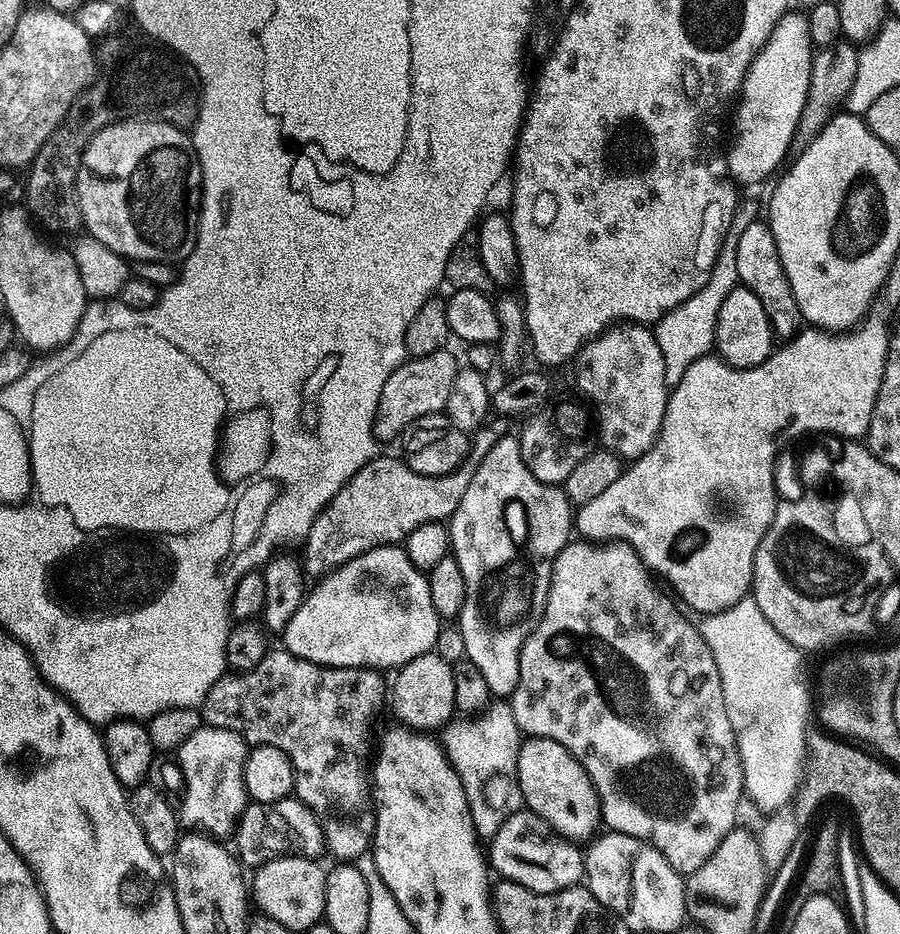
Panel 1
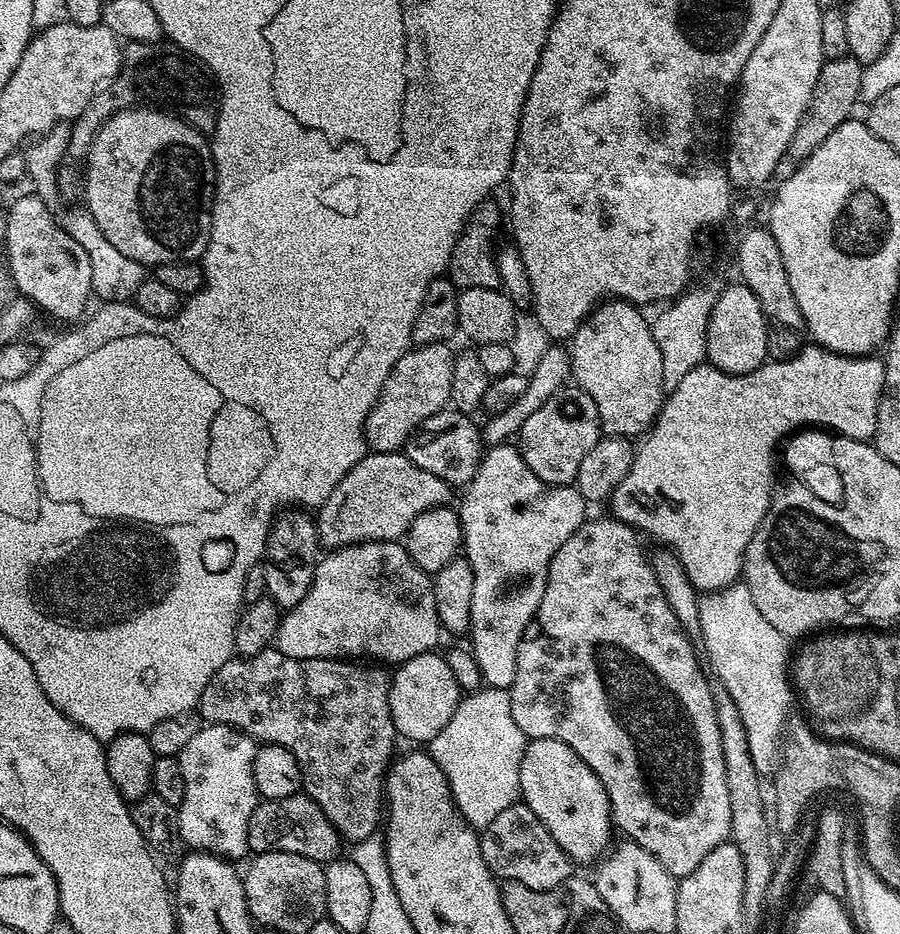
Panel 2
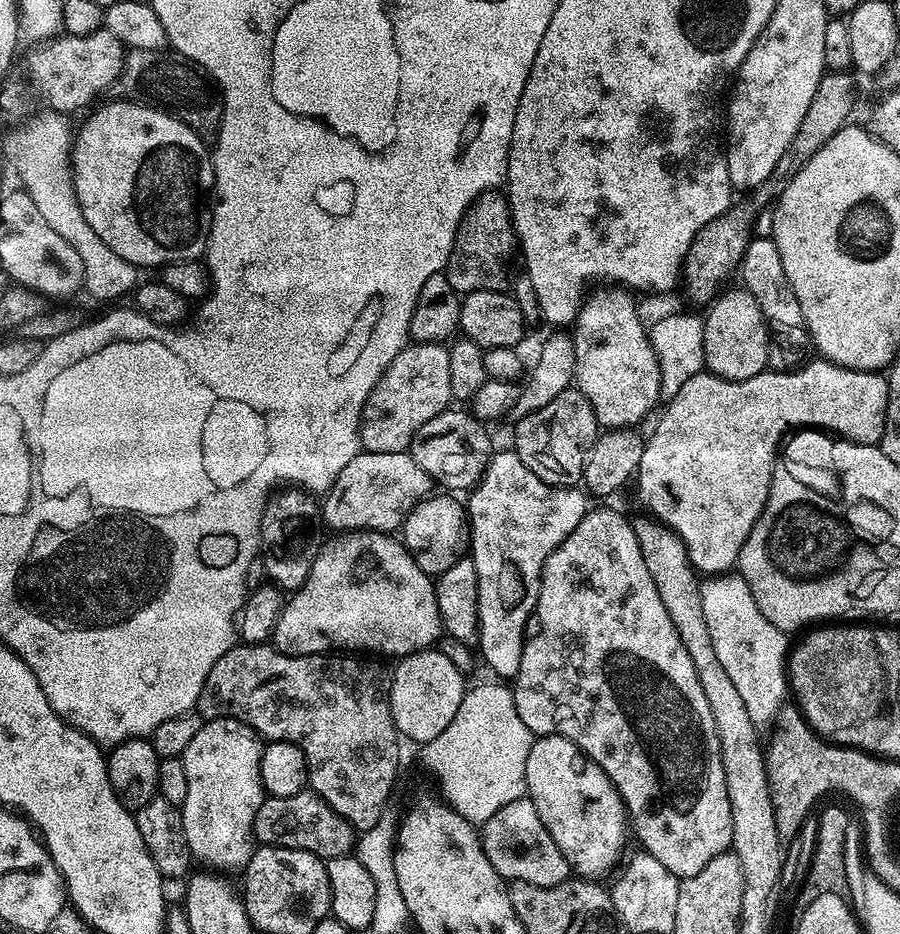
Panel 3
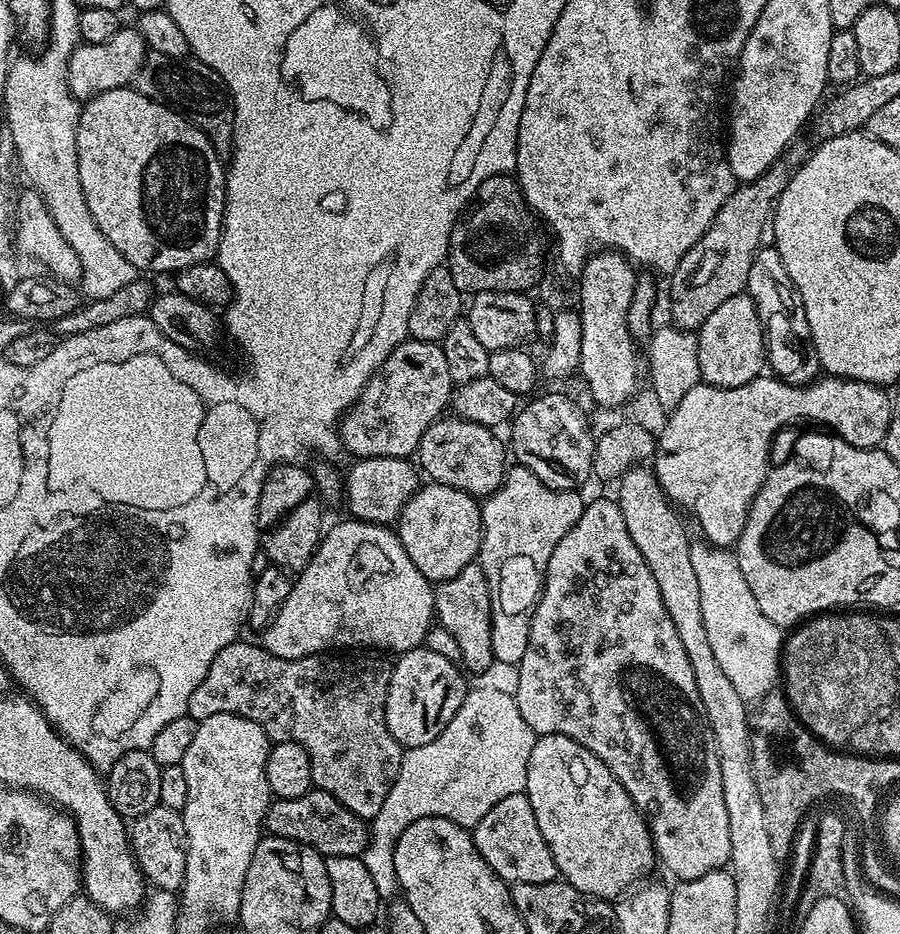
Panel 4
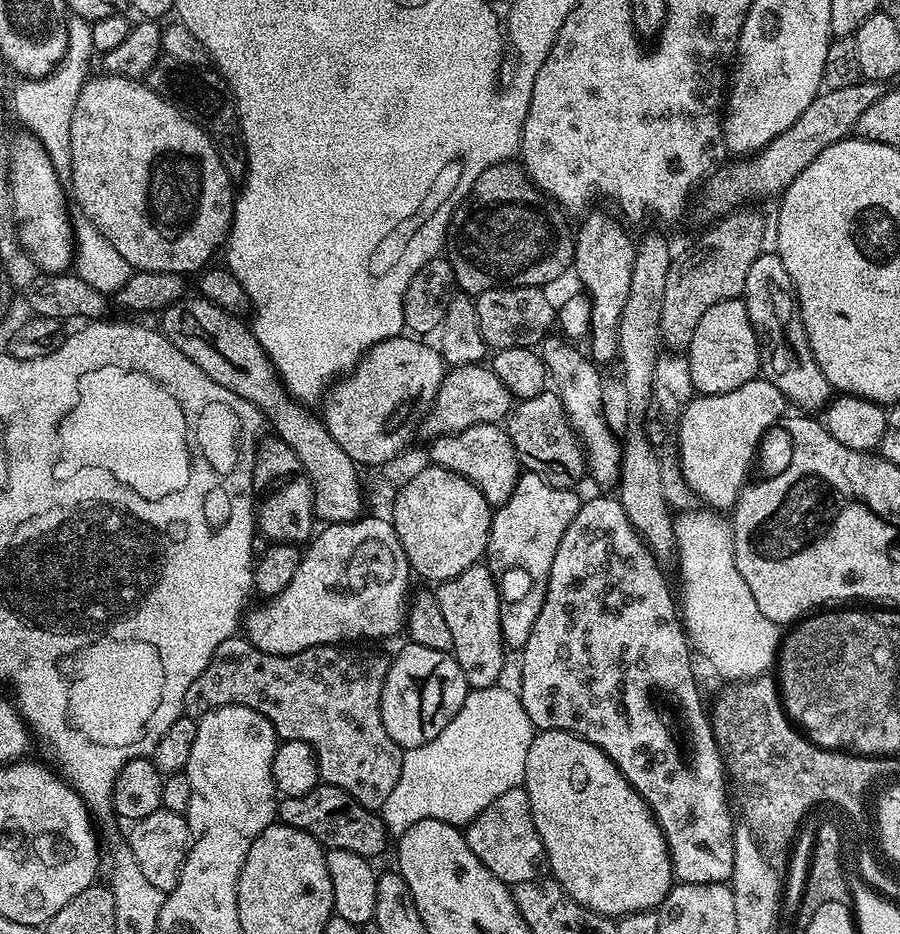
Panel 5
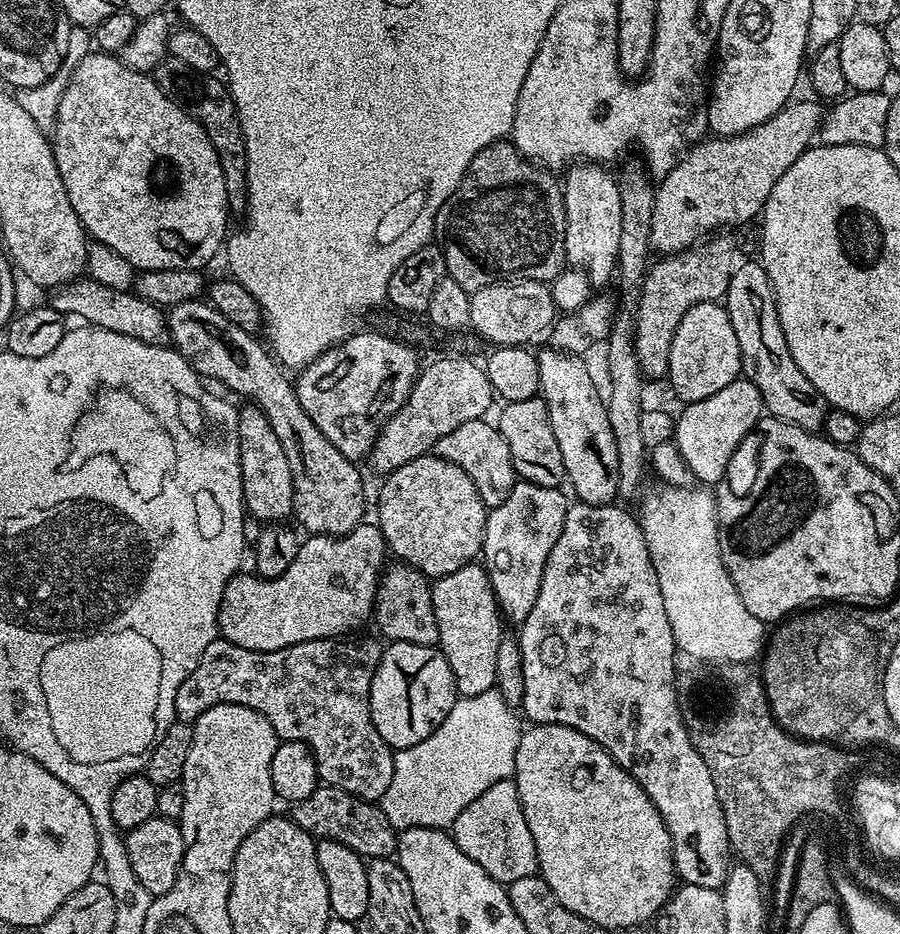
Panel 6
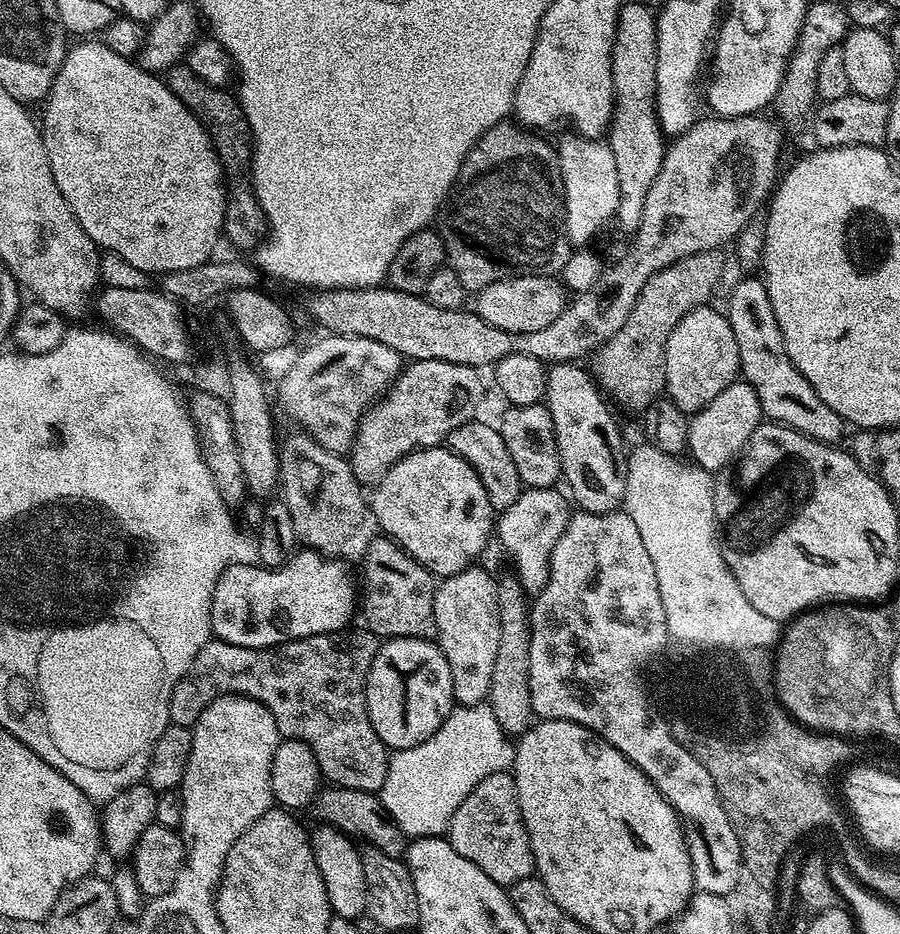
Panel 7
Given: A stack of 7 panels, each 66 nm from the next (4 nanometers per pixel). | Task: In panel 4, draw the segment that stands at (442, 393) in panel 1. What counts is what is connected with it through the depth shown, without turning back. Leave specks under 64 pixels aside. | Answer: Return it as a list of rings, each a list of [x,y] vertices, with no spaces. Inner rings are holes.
[[[411,338],[405,340],[388,355],[386,362],[382,362],[382,366],[368,379],[368,385],[365,386],[359,400],[344,413],[339,431],[343,451],[349,452],[352,458],[361,460],[411,457],[420,447],[422,434],[426,434],[428,427],[445,415],[453,391],[454,383],[441,345]]]

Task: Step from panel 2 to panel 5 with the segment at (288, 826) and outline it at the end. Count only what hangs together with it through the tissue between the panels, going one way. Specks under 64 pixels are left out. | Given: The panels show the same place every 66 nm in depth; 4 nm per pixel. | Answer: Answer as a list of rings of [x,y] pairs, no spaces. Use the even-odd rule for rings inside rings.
[[[323,782],[305,796],[283,797],[278,804],[278,820],[281,824],[308,832],[325,849],[350,850],[365,858],[378,855],[390,841],[388,827],[379,811],[362,806],[348,792]]]

